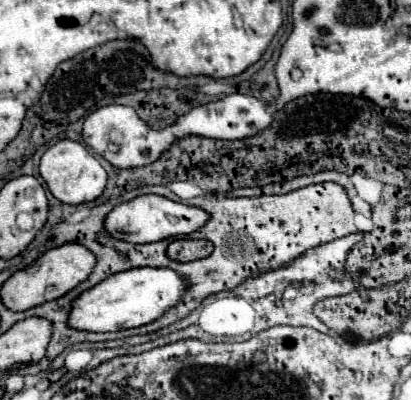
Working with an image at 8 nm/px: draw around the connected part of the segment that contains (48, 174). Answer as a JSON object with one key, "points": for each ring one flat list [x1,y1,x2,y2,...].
{"points":[[65,139,65,141,59,141,57,145,49,147,45,151,45,155,41,157,39,173,45,179,53,197,57,197,61,203,79,205,79,203,93,201,103,193,103,183,101,183,101,187,93,189,93,173,79,173,79,143,77,141]]}

